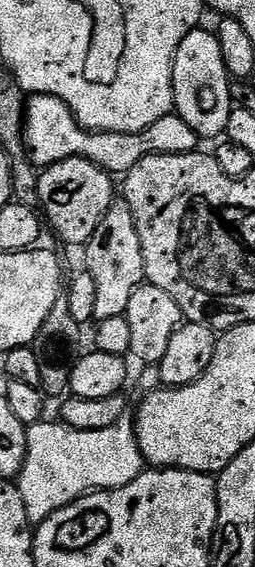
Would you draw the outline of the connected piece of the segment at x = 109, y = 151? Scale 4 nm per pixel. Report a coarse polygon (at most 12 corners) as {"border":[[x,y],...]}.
{"border":[[55,94],[25,103],[30,159],[86,158],[111,176],[149,154],[193,154],[177,112],[135,134],[86,130]]}

